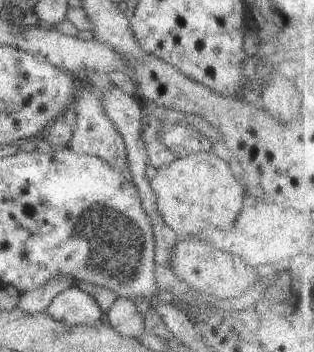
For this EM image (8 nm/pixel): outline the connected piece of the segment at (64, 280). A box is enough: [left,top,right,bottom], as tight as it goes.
[17,274,74,315]

